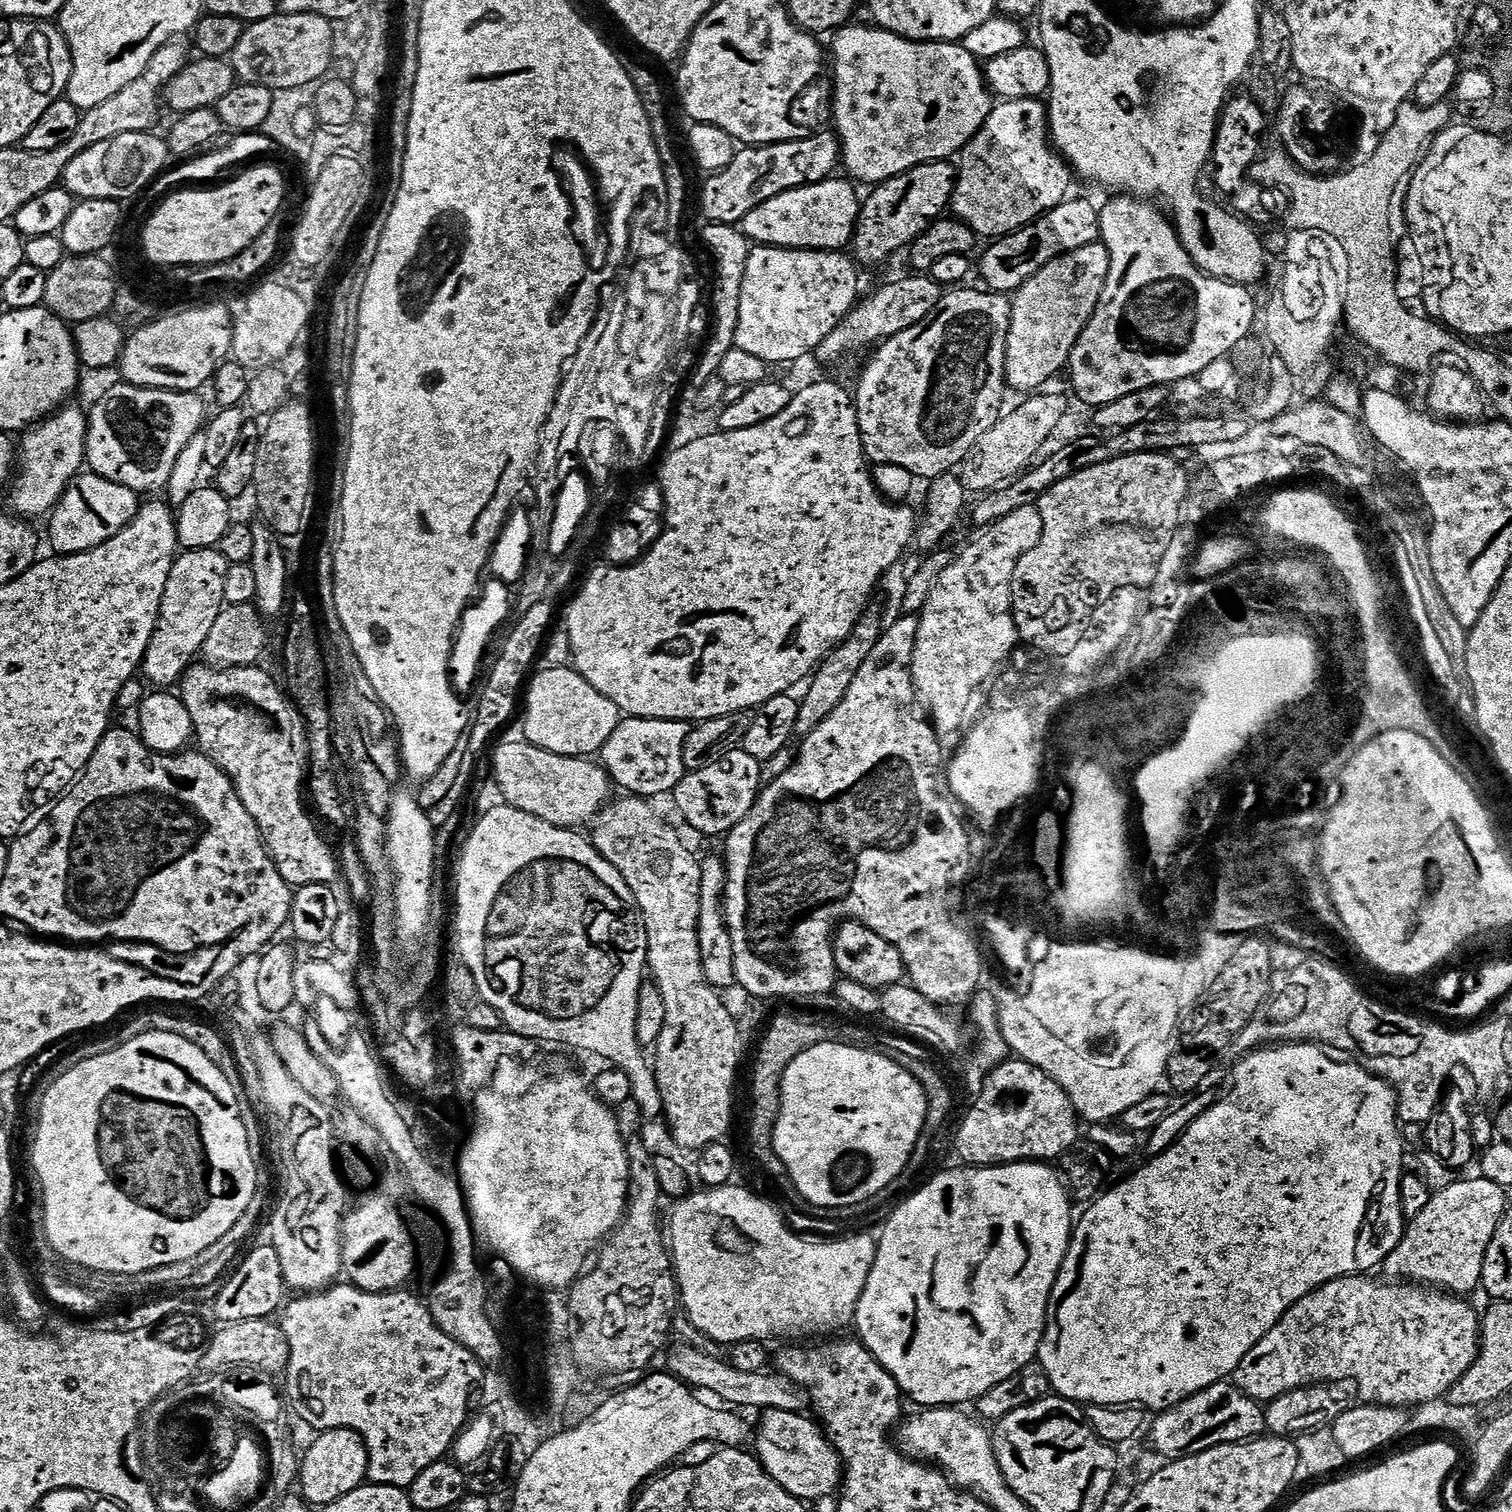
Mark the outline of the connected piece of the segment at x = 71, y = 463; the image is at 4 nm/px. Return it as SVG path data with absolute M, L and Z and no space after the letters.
M64 406L53 411L47 418L29 427L23 433L24 441L19 441L18 467L11 481L11 484L13 483L11 511L17 517L47 517L60 500L68 483L85 467L84 442L88 438L88 417L85 409L68 407Z

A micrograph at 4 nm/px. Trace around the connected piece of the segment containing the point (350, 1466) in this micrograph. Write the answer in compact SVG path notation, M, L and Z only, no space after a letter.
M329 1428L321 1431L302 1452L304 1461L298 1464L299 1495L309 1505L332 1504L365 1483L368 1475L368 1455L364 1442L348 1428Z

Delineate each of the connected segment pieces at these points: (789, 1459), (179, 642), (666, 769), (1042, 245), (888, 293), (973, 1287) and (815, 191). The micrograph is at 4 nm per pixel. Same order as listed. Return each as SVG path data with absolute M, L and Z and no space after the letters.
M767 1409L761 1415L764 1417L756 1432L754 1455L769 1478L782 1486L784 1492L789 1492L801 1502L809 1502L837 1491L842 1465L821 1429L811 1419L808 1421L800 1415L799 1411Z
M216 548L187 549L173 561L166 586L163 588L156 630L151 634L140 664L142 674L144 670L145 676L156 684L155 687L173 687L188 670L188 660L195 653L199 653L206 640L207 631L225 601L229 572L229 560Z
M624 718L618 727L610 734L610 738L600 749L598 753L599 763L605 772L608 773L608 779L613 785L625 788L625 793L631 794L636 798L653 798L671 793L676 787L681 776L685 775L682 766L681 752L682 746L686 742L686 734L689 725L683 720L641 720L639 718Z
M1065 200L1058 207L1044 212L1026 227L999 237L982 256L976 272L984 280L989 291L997 294L1012 294L1032 277L1042 266L1060 256L1081 249L1082 246L1099 241L1099 211L1088 200Z
M908 274L905 280L884 284L877 292L870 293L865 300L863 297L840 319L830 330L830 334L826 334L826 338L822 338L820 345L814 349L814 356L824 364L832 364L835 360L842 359L847 352L856 352L859 348L871 349L894 334L920 323L936 307L941 295L941 285L928 274Z
M1021 1162L959 1167L938 1173L929 1184L922 1185L909 1200L902 1201L893 1210L884 1233L878 1236L876 1257L854 1313L857 1332L855 1335L859 1343L863 1344L868 1353L896 1380L901 1393L907 1399L909 1396L914 1403L920 1404L916 1406L921 1409L971 1405L979 1396L986 1394L990 1386L998 1386L998 1382L1018 1374L1037 1359L1052 1285L1056 1282L1056 1273L1068 1252L1068 1242L1072 1239L1074 1227L1072 1204L1068 1201L1067 1189L1057 1171L1047 1163Z
M829 178L823 180L822 183L807 184L806 187L796 187L794 190L783 191L782 194L775 195L774 198L767 199L766 202L760 203L750 210L743 218L738 228L745 235L746 239L755 245L761 247L775 247L775 248L794 248L800 251L841 251L845 249L850 243L853 233L855 232L856 220L859 216L859 205L860 197L856 194L856 187L849 179L843 178L844 180L836 180L837 178Z

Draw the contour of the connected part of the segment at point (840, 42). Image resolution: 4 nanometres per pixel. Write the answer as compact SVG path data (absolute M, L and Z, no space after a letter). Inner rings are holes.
M845 26L831 37L832 54L830 50L830 76L832 72L832 88L830 84L830 104L832 100L832 120L836 123L834 129L838 137L840 155L842 157L842 168L848 171L847 175L853 181L875 186L883 180L894 178L906 170L910 170L919 164L929 164L931 160L948 160L955 157L961 148L972 141L972 135L983 128L988 115L994 107L994 97L988 91L984 82L981 65L968 53L960 42L925 42L923 40L907 40L893 32L887 32L884 28L867 26L868 28L852 28Z

